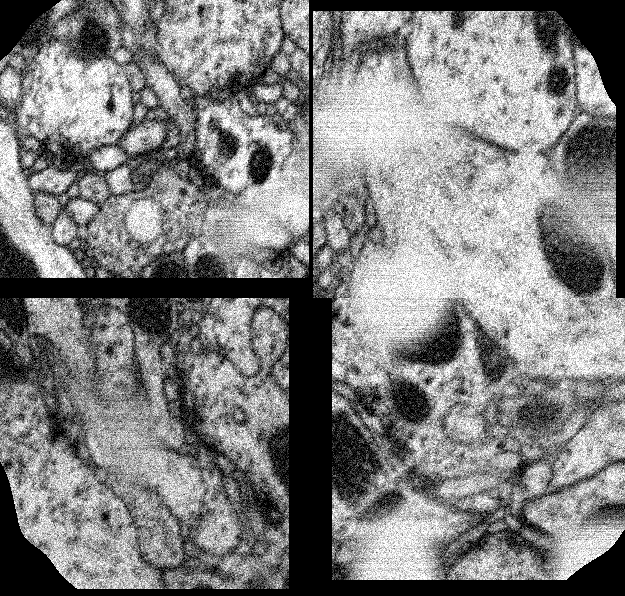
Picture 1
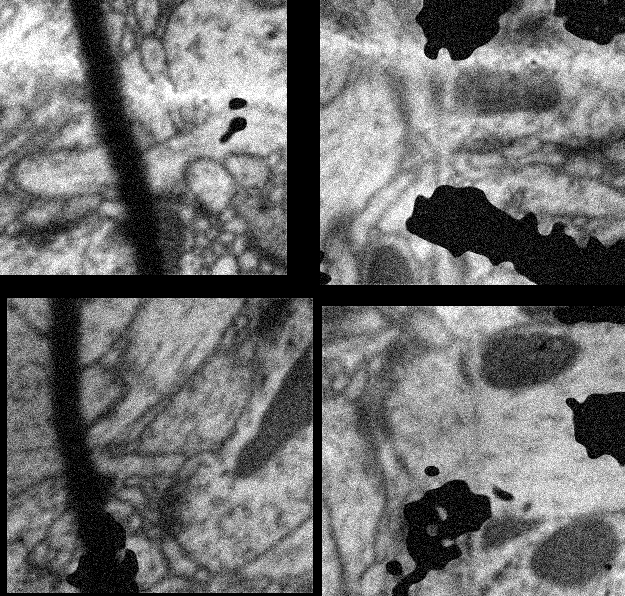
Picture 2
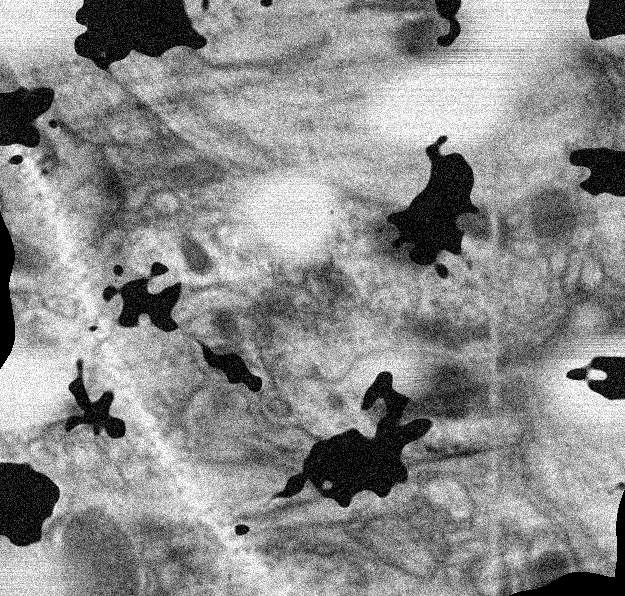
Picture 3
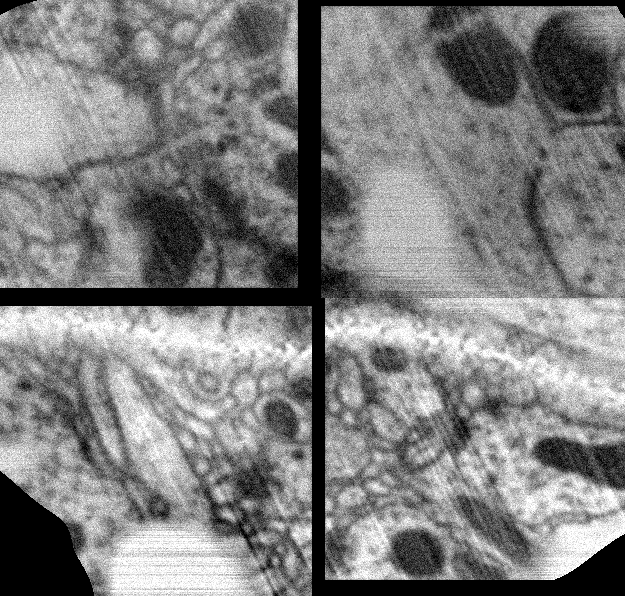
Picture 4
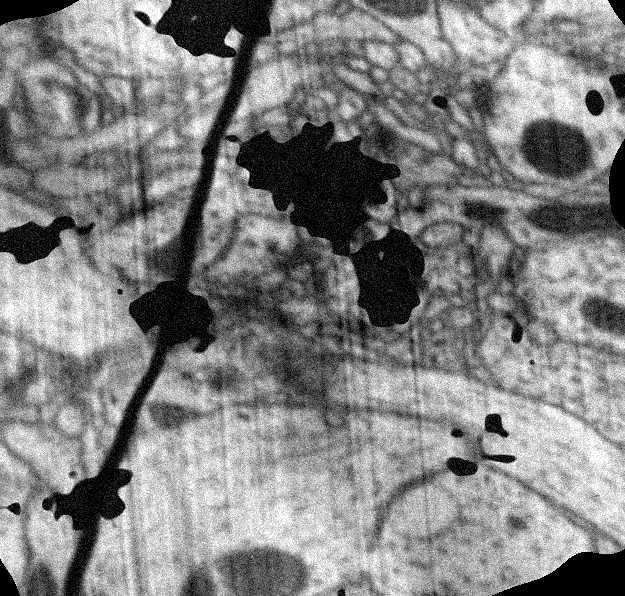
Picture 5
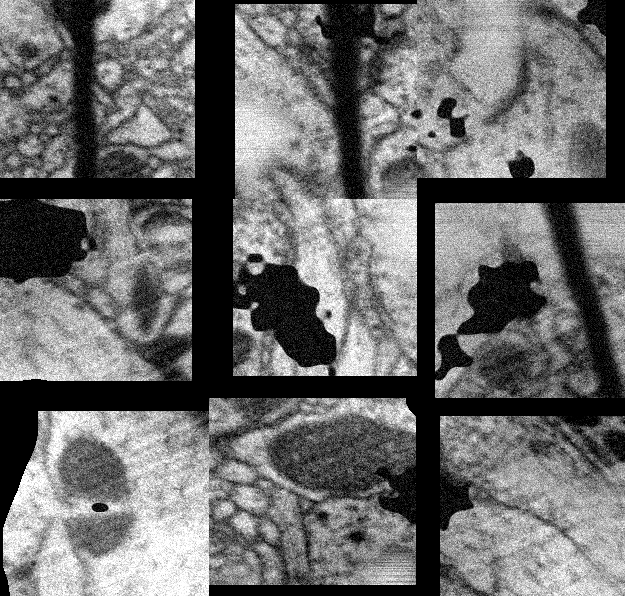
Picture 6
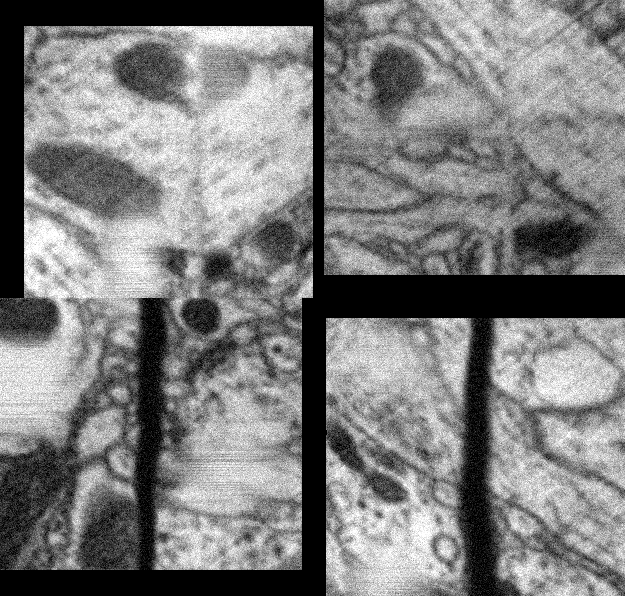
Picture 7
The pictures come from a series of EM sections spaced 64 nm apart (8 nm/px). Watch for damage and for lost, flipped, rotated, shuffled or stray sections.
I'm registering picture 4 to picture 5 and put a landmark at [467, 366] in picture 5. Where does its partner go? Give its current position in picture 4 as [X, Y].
[502, 336]

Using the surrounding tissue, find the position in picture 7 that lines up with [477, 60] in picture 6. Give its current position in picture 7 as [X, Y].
[571, 365]

